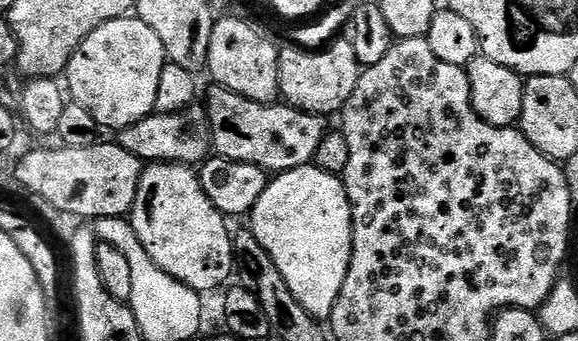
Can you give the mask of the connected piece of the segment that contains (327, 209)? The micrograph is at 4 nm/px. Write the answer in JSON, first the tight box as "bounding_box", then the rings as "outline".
{"bounding_box":[250,164,352,321],"outline":[[[312,164],[273,175],[262,198],[258,198],[251,210],[251,220],[250,230],[254,238],[258,238],[266,254],[274,258],[274,266],[278,266],[282,278],[286,278],[286,286],[302,310],[318,321],[327,321],[334,310],[334,302],[338,302],[338,294],[342,294],[342,282],[346,282],[352,257],[352,204],[344,189],[343,179],[337,173],[327,172]]]}

